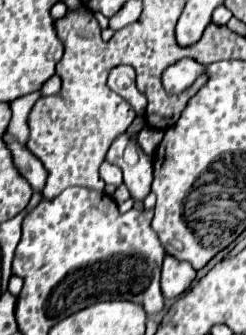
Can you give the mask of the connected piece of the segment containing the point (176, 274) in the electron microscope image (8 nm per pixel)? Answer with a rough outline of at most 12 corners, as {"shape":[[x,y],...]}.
{"shape":[[165,256],[161,292],[177,298],[189,290],[195,270]]}

